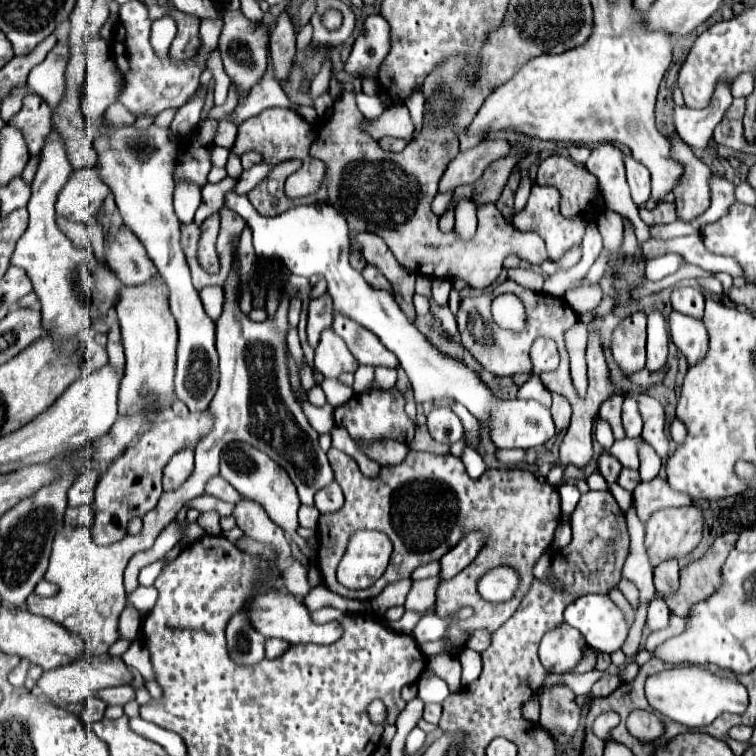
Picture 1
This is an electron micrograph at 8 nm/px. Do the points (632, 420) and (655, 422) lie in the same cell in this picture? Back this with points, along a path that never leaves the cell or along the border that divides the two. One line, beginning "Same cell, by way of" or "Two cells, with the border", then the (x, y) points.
Two cells, with the border (625, 398), (631, 397), (632, 399), (635, 399), (637, 401), (638, 409), (641, 413), (641, 418), (643, 419), (643, 431), (641, 432), (640, 436)

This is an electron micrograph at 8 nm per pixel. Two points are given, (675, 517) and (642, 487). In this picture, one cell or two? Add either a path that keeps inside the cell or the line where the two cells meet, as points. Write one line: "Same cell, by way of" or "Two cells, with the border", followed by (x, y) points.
Two cells, with the border (644, 523), (647, 523), (648, 519), (651, 517), (651, 514), (653, 512), (656, 512), (657, 510), (665, 509), (668, 507), (690, 506), (693, 504)

